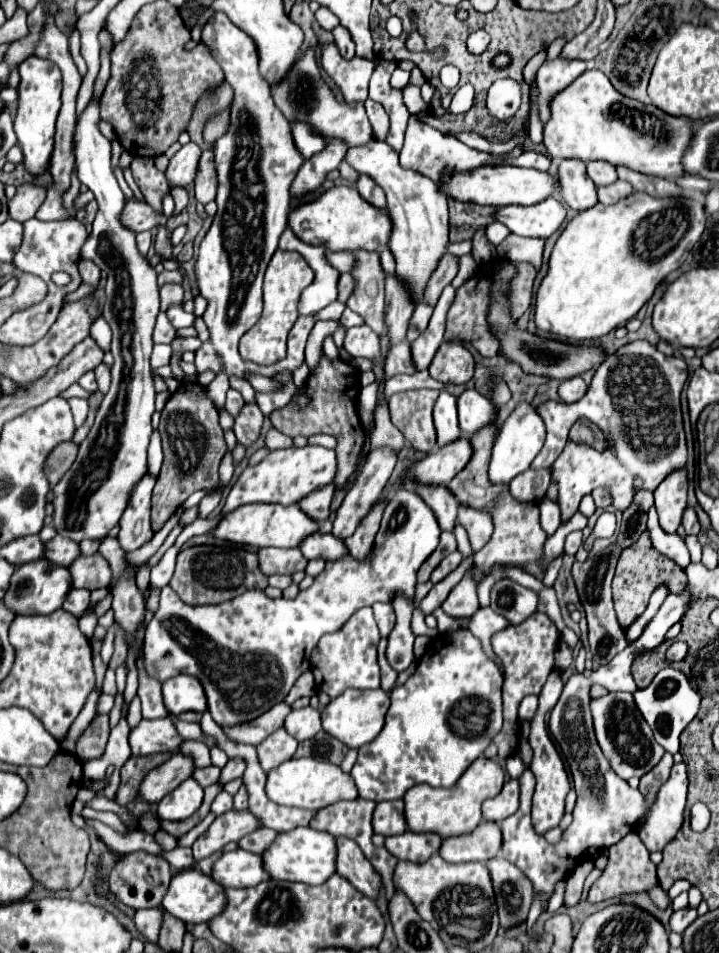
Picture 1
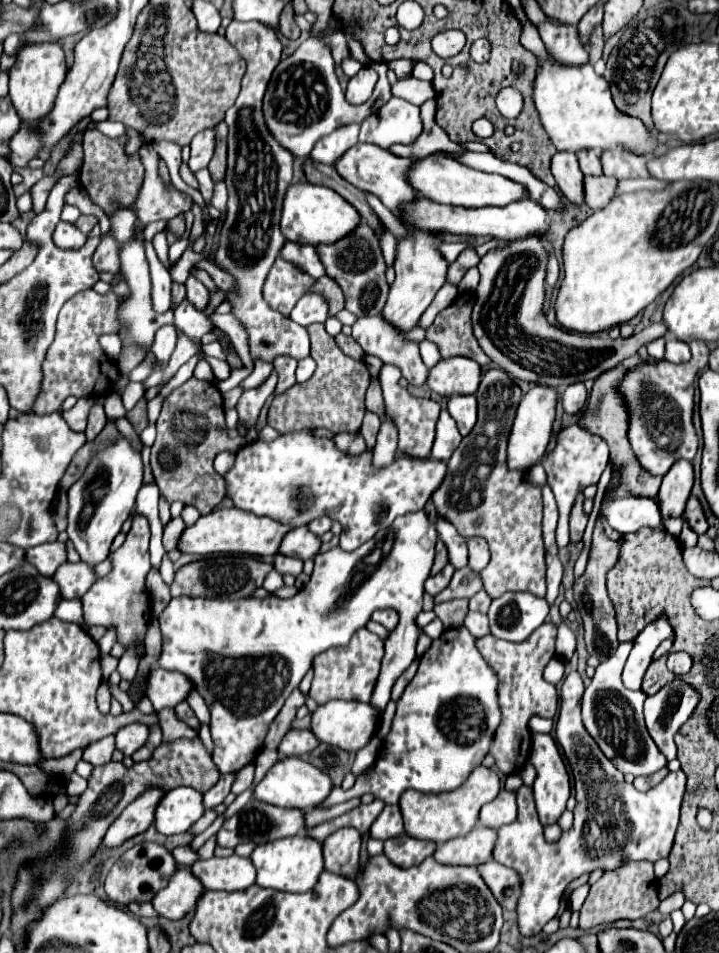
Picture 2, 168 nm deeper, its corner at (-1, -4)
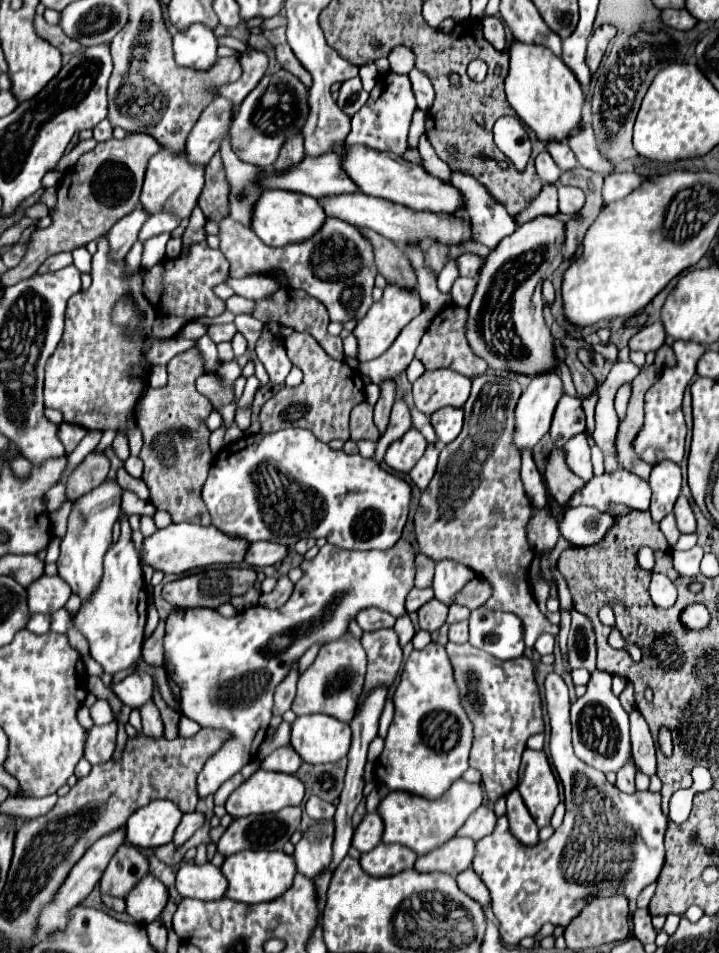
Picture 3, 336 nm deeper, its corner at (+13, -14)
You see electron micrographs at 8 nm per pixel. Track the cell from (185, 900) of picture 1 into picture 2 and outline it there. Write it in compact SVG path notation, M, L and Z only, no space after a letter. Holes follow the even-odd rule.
M175 870L169 884L153 896L151 904L157 914L171 920L179 920L195 908L195 902L201 892L201 882L189 870Z

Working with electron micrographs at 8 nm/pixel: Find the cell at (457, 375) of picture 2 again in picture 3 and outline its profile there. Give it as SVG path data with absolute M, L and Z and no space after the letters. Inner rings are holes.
M431 370L413 382L415 408L433 414L443 406L461 408L471 392L471 380L453 370Z

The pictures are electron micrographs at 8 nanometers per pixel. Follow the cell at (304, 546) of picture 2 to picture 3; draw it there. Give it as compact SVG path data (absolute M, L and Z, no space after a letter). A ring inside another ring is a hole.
M253 542L247 550L245 562L251 566L273 566L277 562L283 562L289 554L289 548L285 548L283 544L273 544L273 542Z

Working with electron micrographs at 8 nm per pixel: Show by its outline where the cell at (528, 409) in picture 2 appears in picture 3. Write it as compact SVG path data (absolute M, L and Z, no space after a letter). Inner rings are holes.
M557 372L535 376L531 380L531 384L523 390L523 394L517 402L517 408L515 408L515 434L513 434L513 446L519 452L533 450L537 446L537 442L549 432L553 410L561 398L561 394L563 394L563 382L557 376Z

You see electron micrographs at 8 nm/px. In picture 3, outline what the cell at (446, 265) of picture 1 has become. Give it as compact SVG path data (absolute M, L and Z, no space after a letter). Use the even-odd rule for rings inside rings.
M463 254L457 258L457 268L459 268L459 276L471 276L475 278L479 268L481 268L481 258L477 254Z

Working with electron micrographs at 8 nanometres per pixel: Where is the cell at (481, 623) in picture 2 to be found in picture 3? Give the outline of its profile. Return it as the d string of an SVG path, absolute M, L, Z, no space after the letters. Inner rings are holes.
M463 620L463 622L455 622L455 624L449 626L449 640L451 640L451 642L463 644L463 642L467 642L467 636L469 636L467 620Z

